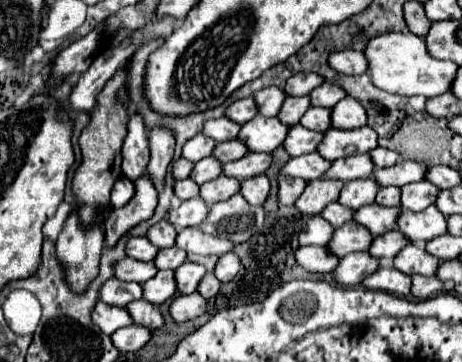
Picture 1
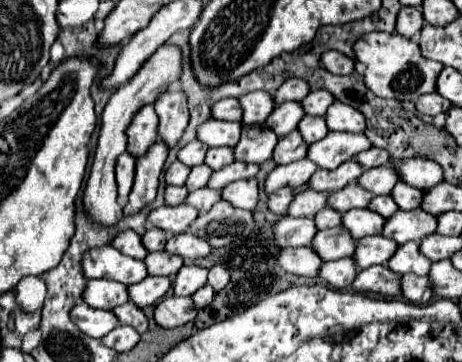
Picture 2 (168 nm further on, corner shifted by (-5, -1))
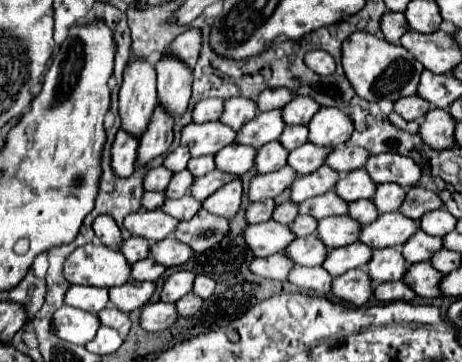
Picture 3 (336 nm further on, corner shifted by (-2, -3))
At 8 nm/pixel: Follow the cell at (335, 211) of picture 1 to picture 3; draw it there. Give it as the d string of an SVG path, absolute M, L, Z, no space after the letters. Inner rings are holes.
M298 215L298 217L294 219L294 223L290 225L290 229L292 229L292 233L294 233L296 237L312 235L312 233L316 231L316 219L306 217L306 215Z

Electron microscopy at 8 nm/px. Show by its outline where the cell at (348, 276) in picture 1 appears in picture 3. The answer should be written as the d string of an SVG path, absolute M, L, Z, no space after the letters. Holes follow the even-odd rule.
M294 267L292 273L288 273L286 281L316 295L328 295L332 275L324 273L324 267Z

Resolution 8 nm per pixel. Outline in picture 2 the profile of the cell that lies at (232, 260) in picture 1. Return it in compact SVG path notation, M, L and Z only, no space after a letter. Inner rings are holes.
M215 265L215 267L209 269L209 285L215 291L221 291L229 283L229 279L231 279L231 275L223 265Z

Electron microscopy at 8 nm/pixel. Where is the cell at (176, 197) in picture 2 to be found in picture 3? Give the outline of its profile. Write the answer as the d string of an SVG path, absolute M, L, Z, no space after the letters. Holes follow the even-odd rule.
M144 193L142 207L144 209L160 209L164 203L164 193Z

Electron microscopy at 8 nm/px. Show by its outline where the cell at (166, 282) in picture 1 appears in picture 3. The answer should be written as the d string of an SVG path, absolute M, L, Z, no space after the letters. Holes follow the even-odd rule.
M124 283L120 287L112 287L108 289L108 297L110 303L116 305L116 309L130 313L142 305L148 303L148 299L152 297L156 285L154 283Z

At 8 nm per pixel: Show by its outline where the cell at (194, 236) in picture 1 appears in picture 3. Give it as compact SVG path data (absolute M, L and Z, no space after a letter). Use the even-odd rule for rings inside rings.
M172 235L162 239L162 241L156 241L150 245L150 257L164 265L164 267L176 267L176 265L182 265L186 263L190 257L192 257L192 249L188 249L188 245L176 241Z

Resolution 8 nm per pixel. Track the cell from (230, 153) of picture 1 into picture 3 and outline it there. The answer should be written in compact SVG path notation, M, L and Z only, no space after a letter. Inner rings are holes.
M204 155L204 157L196 157L196 159L190 159L188 161L188 167L186 167L194 177L200 177L200 175L206 175L214 169L214 157L212 155Z

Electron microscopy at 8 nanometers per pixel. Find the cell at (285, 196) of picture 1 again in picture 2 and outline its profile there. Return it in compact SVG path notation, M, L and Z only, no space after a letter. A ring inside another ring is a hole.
M283 187L283 189L275 191L275 193L271 193L271 197L269 197L269 209L273 213L285 215L293 197L295 197L295 191L291 187Z

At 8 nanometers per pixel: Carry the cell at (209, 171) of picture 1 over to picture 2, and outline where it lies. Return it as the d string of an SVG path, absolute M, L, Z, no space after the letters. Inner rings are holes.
M205 163L203 165L195 165L193 169L191 169L191 175L189 175L189 179L187 179L187 189L189 191L195 191L195 189L199 189L199 187L205 187L207 185L207 181L211 179L211 167L207 167Z

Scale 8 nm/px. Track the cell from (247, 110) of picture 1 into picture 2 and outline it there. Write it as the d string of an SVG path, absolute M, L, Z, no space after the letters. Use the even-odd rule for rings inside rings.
M221 99L213 105L213 119L221 121L241 121L243 119L243 109L239 107L237 99Z

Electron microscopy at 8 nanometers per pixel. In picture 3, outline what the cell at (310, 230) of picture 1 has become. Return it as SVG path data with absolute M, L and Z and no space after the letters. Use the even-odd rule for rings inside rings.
M272 219L258 223L258 225L248 225L242 237L254 257L268 257L268 255L280 253L294 239L288 225L280 225Z

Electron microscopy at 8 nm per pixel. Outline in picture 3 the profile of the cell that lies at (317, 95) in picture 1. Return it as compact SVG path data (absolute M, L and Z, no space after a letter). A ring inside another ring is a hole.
M294 97L284 109L282 117L286 125L308 125L308 121L318 113L320 105L312 97Z

